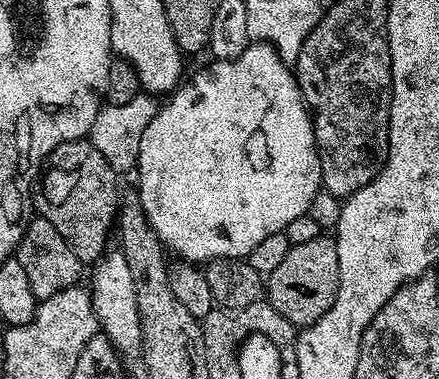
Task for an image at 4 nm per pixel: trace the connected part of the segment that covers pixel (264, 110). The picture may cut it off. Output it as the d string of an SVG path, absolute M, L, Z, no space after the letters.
M251 42L238 57L232 60L214 59L207 67L202 67L194 76L173 90L172 94L158 108L156 117L148 121L148 129L144 129L144 137L140 137L140 153L138 154L138 200L156 233L159 243L171 256L179 255L179 260L190 265L205 265L211 259L245 260L272 233L283 233L296 217L307 214L312 205L312 197L322 187L322 166L318 156L318 146L314 136L314 120L302 94L294 72L278 56L278 51L270 43Z

